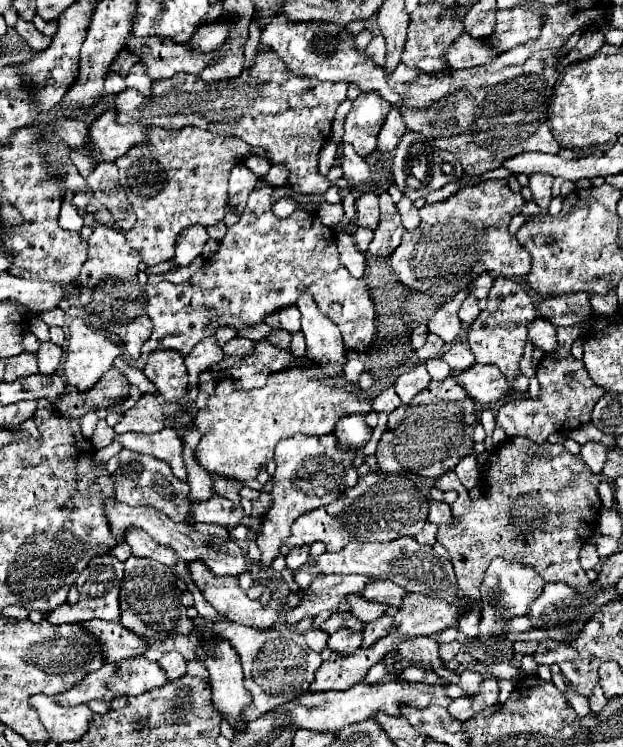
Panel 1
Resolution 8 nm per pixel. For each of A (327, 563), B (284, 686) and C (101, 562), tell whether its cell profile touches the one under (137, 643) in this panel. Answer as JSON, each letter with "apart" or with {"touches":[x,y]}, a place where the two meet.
{"A":"apart","B":"apart","C":{"touches":[100,619]}}

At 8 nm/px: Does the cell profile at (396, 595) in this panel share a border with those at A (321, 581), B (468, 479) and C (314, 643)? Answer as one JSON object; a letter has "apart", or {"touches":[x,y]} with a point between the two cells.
{"A":{"touches":[367,584]},"B":"apart","C":"apart"}

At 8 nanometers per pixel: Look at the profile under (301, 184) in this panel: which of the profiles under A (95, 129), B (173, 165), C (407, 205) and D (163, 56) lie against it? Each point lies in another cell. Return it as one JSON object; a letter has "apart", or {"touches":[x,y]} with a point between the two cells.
{"A":{"touches":[126,123]},"B":{"touches":[203,129]},"C":"apart","D":{"touches":[177,73]}}

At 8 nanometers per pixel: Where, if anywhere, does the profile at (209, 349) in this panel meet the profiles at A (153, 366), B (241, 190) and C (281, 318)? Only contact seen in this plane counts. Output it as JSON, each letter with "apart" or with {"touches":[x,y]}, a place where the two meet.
{"A":{"touches":[186,369]},"B":"apart","C":"apart"}

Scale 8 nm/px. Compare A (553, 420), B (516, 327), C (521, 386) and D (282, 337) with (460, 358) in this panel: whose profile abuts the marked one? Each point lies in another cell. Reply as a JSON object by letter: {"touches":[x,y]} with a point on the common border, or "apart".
{"A":"apart","B":{"touches":[470,349]},"C":{"touches":[465,369]},"D":"apart"}

